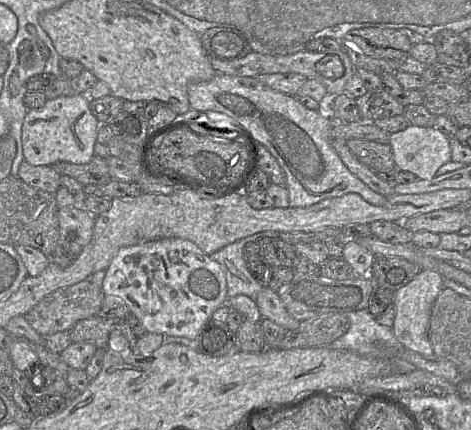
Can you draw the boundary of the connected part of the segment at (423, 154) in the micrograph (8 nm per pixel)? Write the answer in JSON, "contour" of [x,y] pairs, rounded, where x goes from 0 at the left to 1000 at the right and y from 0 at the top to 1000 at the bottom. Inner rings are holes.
{"contour":[[[868,288],[860,300],[828,312],[824,335],[845,395],[877,402],[885,419],[924,414],[930,393],[958,374],[955,321],[926,295],[892,295]]]}

